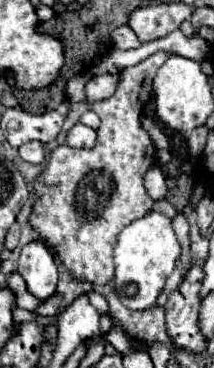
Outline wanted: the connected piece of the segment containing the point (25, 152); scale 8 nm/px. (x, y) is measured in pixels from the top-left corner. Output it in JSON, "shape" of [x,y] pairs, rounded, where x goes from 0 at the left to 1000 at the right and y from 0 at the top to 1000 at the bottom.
{"shape":[[[136,383],[89,399],[89,421],[126,443],[201,443],[210,438],[210,394],[182,383]]]}

